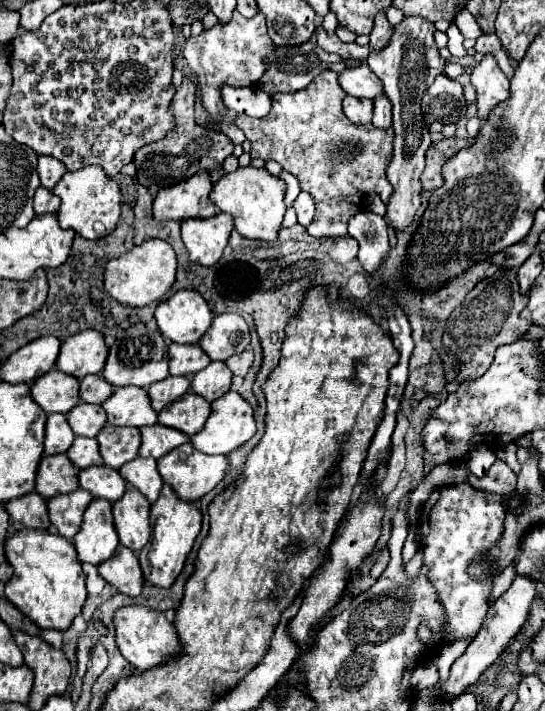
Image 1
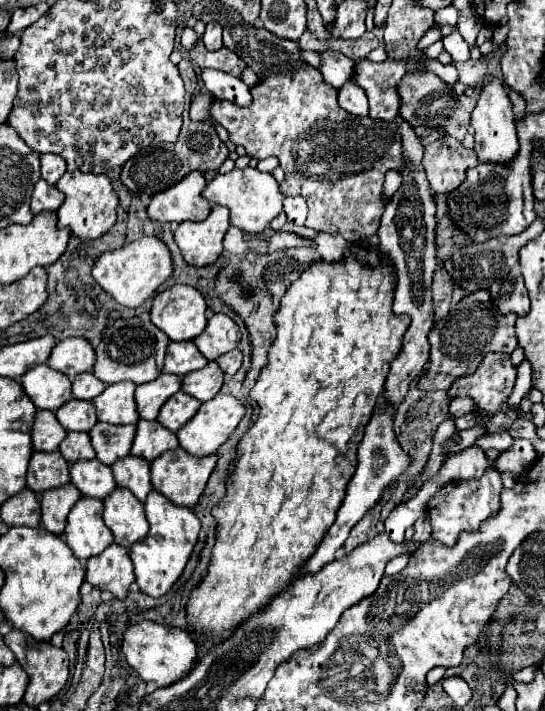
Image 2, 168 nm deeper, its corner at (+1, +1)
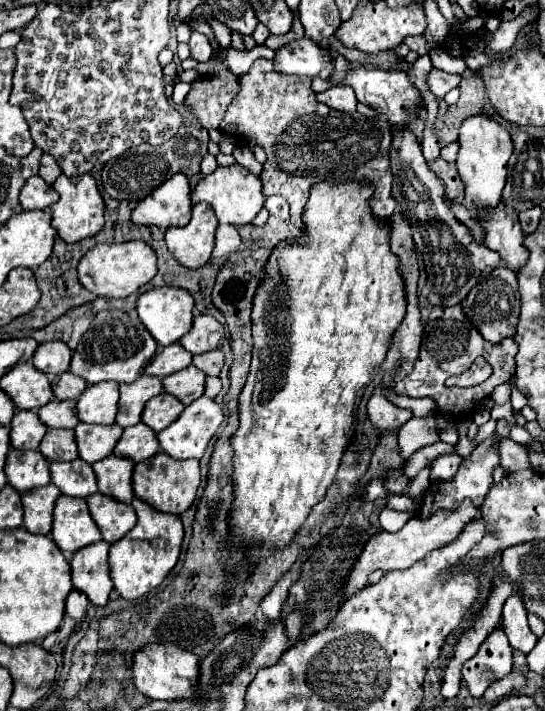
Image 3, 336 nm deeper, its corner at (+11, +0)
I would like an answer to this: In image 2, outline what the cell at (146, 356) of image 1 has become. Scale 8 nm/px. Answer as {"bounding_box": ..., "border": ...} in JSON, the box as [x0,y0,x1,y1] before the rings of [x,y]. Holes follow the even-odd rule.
{"bounding_box":[94,318,170,384],"border":[[[128,318],[128,320],[116,320],[110,328],[110,334],[102,338],[102,342],[96,348],[96,366],[94,376],[100,378],[106,384],[116,384],[122,380],[130,380],[134,384],[146,384],[156,380],[162,374],[162,368],[156,364],[158,350],[166,350],[170,338],[158,330],[150,320],[142,318]]]}

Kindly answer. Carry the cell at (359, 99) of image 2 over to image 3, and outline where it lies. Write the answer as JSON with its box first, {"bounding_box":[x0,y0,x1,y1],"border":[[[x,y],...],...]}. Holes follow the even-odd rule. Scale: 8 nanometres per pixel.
{"bounding_box":[316,85,358,113],"border":[[[336,85],[336,87],[330,87],[322,93],[318,93],[316,101],[324,103],[336,111],[344,111],[344,113],[356,111],[356,105],[358,105],[352,87],[342,87],[342,85]]]}

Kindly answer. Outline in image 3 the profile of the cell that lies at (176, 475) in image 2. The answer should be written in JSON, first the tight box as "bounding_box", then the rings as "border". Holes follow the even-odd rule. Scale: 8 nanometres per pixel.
{"bounding_box":[132,453,200,515],"border":[[[156,453],[154,457],[136,463],[134,465],[134,475],[132,475],[132,489],[136,499],[144,499],[144,503],[152,505],[154,509],[162,513],[174,513],[182,515],[194,501],[196,491],[200,485],[200,467],[198,459],[172,459],[170,455]]]}

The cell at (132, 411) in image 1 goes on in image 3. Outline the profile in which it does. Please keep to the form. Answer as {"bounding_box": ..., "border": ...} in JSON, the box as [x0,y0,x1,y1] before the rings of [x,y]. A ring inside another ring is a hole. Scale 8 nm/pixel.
{"bounding_box":[76,383,118,425],"border":[[[96,383],[88,385],[76,401],[78,419],[84,423],[112,425],[118,411],[118,385]]]}

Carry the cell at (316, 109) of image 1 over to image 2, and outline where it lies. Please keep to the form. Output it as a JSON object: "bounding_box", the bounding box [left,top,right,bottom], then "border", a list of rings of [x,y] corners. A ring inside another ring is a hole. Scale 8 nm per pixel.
{"bounding_box":[210,66,402,244],"border":[[[308,66],[306,70],[296,70],[296,74],[290,74],[290,76],[274,76],[274,78],[268,78],[266,82],[258,82],[256,86],[252,86],[252,96],[254,96],[254,102],[250,108],[238,108],[234,106],[232,102],[226,102],[226,100],[216,100],[212,106],[210,106],[210,116],[220,122],[228,132],[230,132],[230,140],[234,144],[240,144],[246,148],[248,156],[250,158],[256,158],[256,160],[262,160],[262,158],[268,158],[268,156],[276,156],[280,160],[280,166],[282,170],[286,172],[286,182],[280,186],[284,190],[284,194],[288,196],[294,196],[294,194],[302,194],[308,202],[308,218],[306,218],[306,226],[316,230],[316,232],[340,232],[350,244],[352,242],[360,242],[360,240],[366,240],[370,238],[372,234],[376,234],[378,226],[380,226],[380,216],[382,216],[382,210],[384,210],[384,204],[382,204],[382,182],[384,182],[384,174],[386,170],[400,170],[402,168],[402,142],[400,142],[400,134],[398,134],[398,128],[396,128],[396,122],[382,122],[382,120],[372,120],[370,116],[366,118],[356,118],[352,114],[348,114],[346,110],[342,110],[338,106],[338,90],[334,90],[332,86],[326,86],[320,70]]]}

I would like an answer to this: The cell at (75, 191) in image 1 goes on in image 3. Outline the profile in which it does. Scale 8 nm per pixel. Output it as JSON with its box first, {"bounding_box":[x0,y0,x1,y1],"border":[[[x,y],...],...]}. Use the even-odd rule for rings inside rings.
{"bounding_box":[50,173,104,243],"border":[[[88,173],[76,175],[76,177],[60,175],[52,187],[60,193],[60,199],[50,207],[52,227],[58,231],[60,239],[64,239],[66,243],[76,243],[76,241],[96,235],[104,227],[104,201],[92,175]]]}

